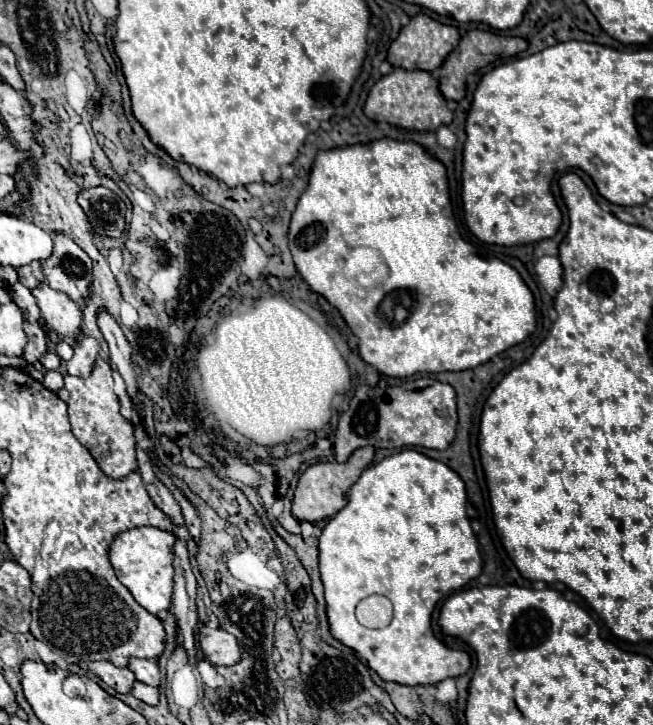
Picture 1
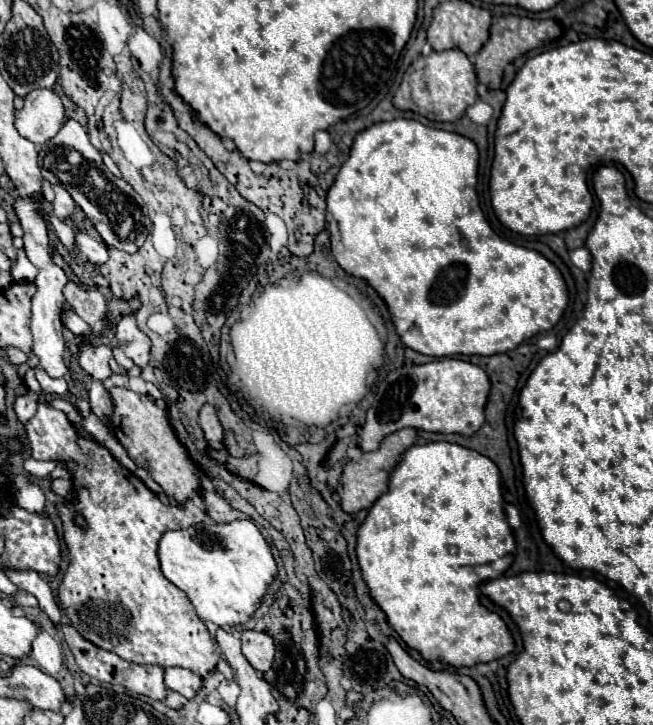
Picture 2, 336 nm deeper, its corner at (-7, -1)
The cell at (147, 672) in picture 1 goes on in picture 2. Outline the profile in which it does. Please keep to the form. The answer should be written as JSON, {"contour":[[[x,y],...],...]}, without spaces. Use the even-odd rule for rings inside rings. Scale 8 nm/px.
{"contour":[[[168,667],[164,669],[164,685],[186,699],[192,699],[202,685],[202,677],[184,667]]]}

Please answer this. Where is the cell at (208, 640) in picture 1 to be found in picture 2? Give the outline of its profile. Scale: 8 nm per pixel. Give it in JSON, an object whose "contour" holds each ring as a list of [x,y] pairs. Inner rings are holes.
{"contour":[[[242,631],[242,655],[256,671],[268,671],[274,659],[274,641],[262,631]]]}

